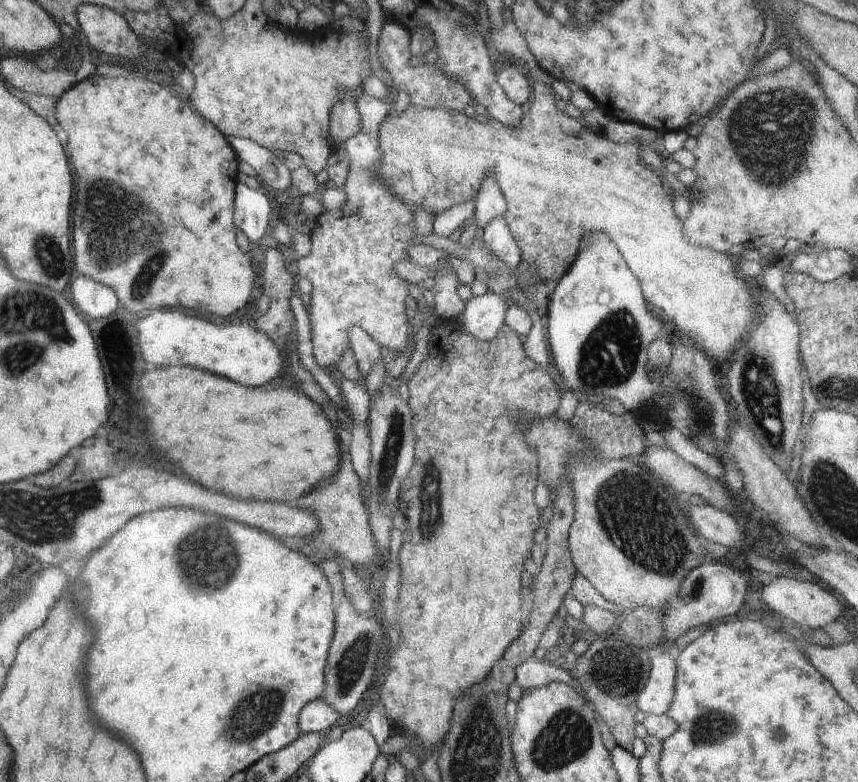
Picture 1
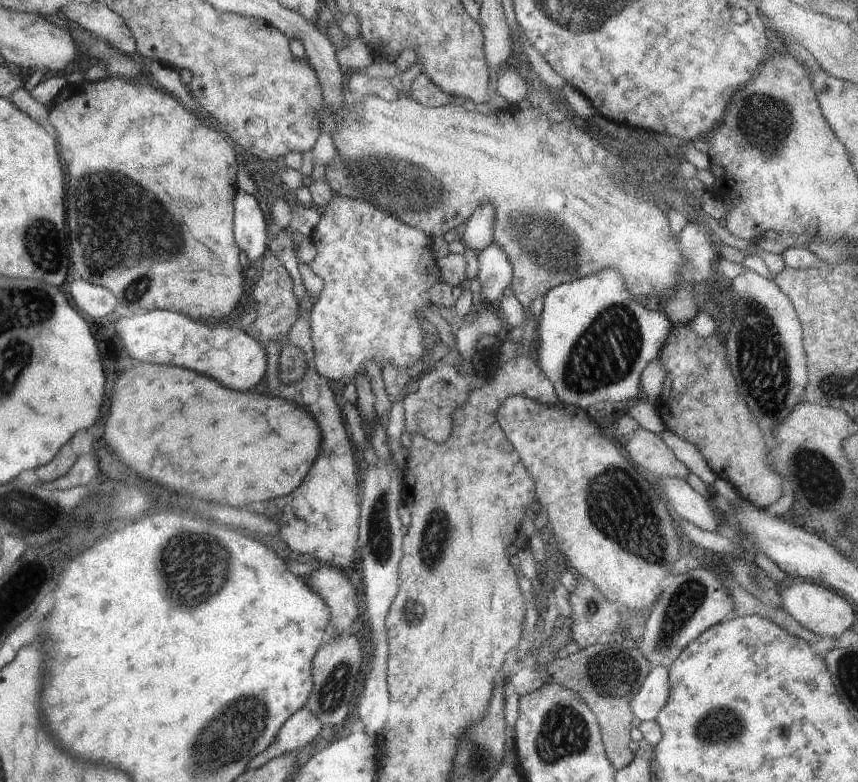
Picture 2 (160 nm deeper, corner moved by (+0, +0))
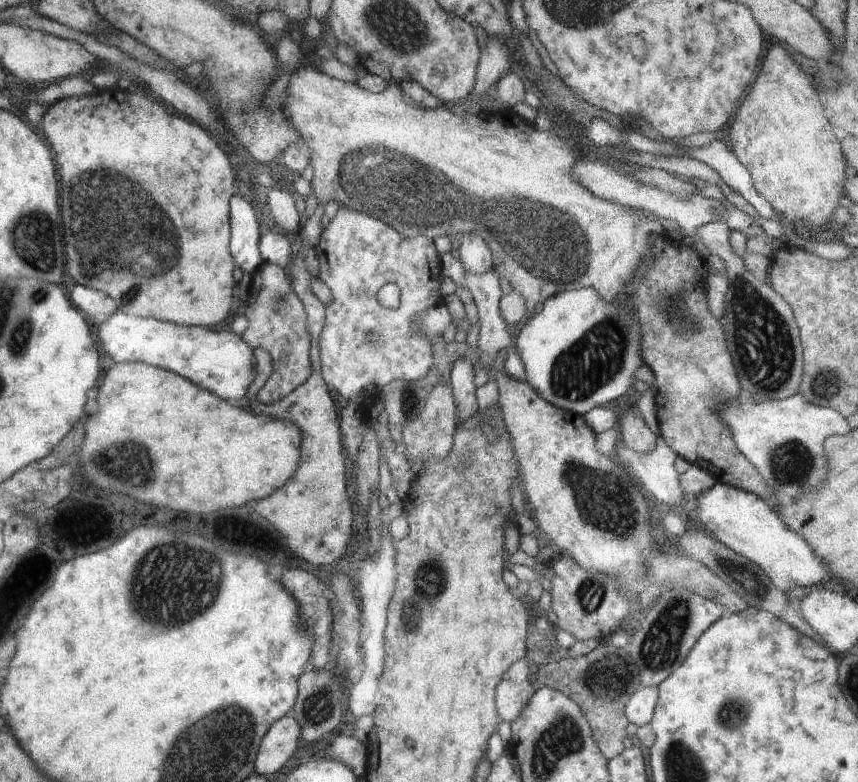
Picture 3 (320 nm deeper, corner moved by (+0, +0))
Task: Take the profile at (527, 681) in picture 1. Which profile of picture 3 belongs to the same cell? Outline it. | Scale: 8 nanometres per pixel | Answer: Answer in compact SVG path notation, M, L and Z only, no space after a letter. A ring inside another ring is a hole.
M506 677L498 683L498 688L496 688L496 710L502 722L506 721L511 724L520 716L524 705L536 692L532 685L533 677L521 684L506 679Z

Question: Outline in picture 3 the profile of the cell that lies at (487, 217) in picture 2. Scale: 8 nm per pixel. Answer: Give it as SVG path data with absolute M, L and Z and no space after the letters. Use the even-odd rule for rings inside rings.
M478 234L464 235L458 251L459 262L466 272L481 275L493 270L492 253Z

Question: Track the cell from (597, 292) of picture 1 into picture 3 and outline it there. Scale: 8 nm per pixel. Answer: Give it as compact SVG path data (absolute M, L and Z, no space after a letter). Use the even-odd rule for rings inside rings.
M594 287L556 293L543 303L542 311L526 321L515 343L518 358L524 364L526 382L536 394L560 410L584 416L594 407L628 393L634 382L633 374L644 365L636 312L620 312L612 303L602 300Z

